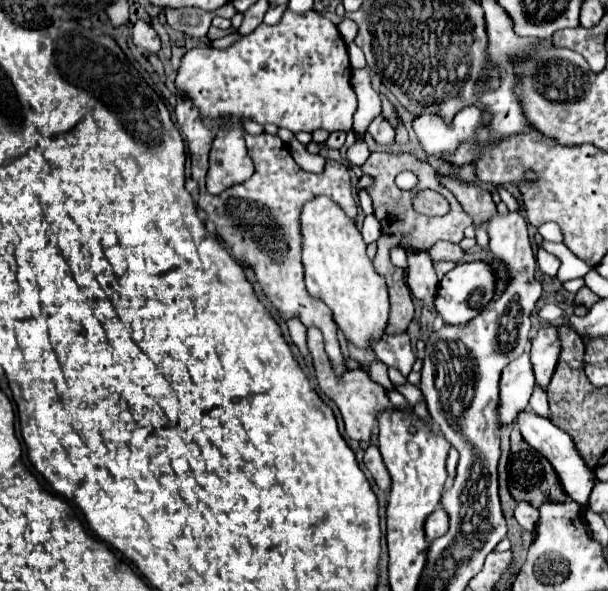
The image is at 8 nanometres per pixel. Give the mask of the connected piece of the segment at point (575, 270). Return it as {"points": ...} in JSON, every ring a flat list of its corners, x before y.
{"points":[[542,242,542,248,552,252,561,262,558,270,558,280,566,282,584,277,591,269,584,261,580,260,560,242]]}

